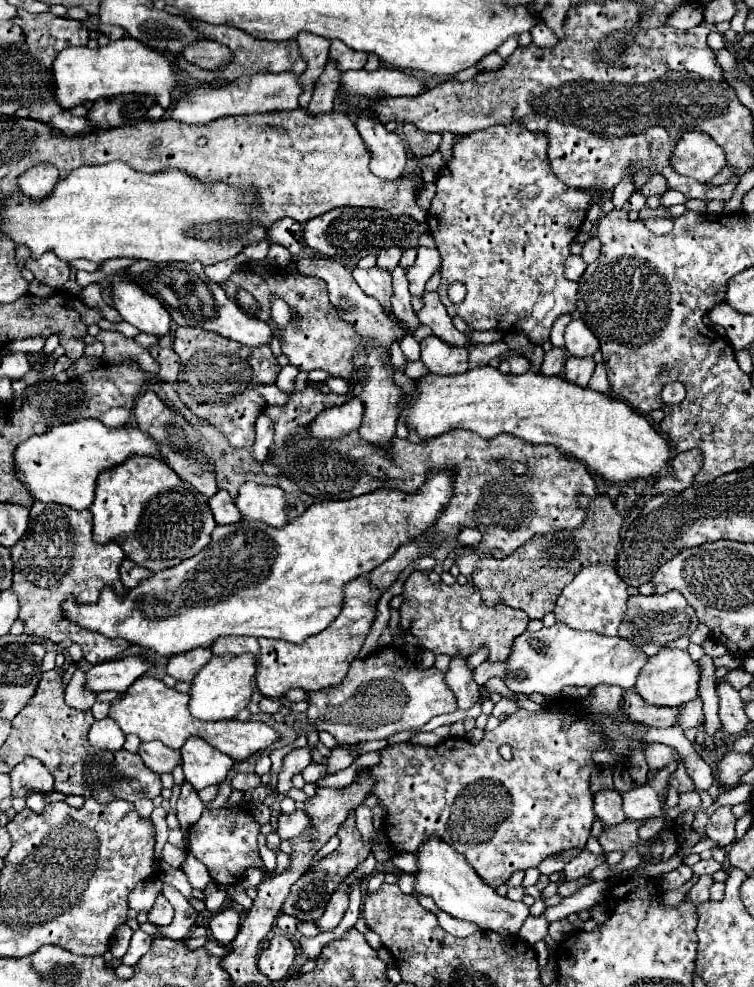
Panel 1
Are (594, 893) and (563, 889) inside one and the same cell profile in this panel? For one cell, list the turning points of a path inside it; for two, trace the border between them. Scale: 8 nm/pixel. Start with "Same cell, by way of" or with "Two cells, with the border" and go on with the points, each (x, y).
Two cells, with the border (562, 897), (572, 896), (582, 886), (591, 884), (593, 881)

